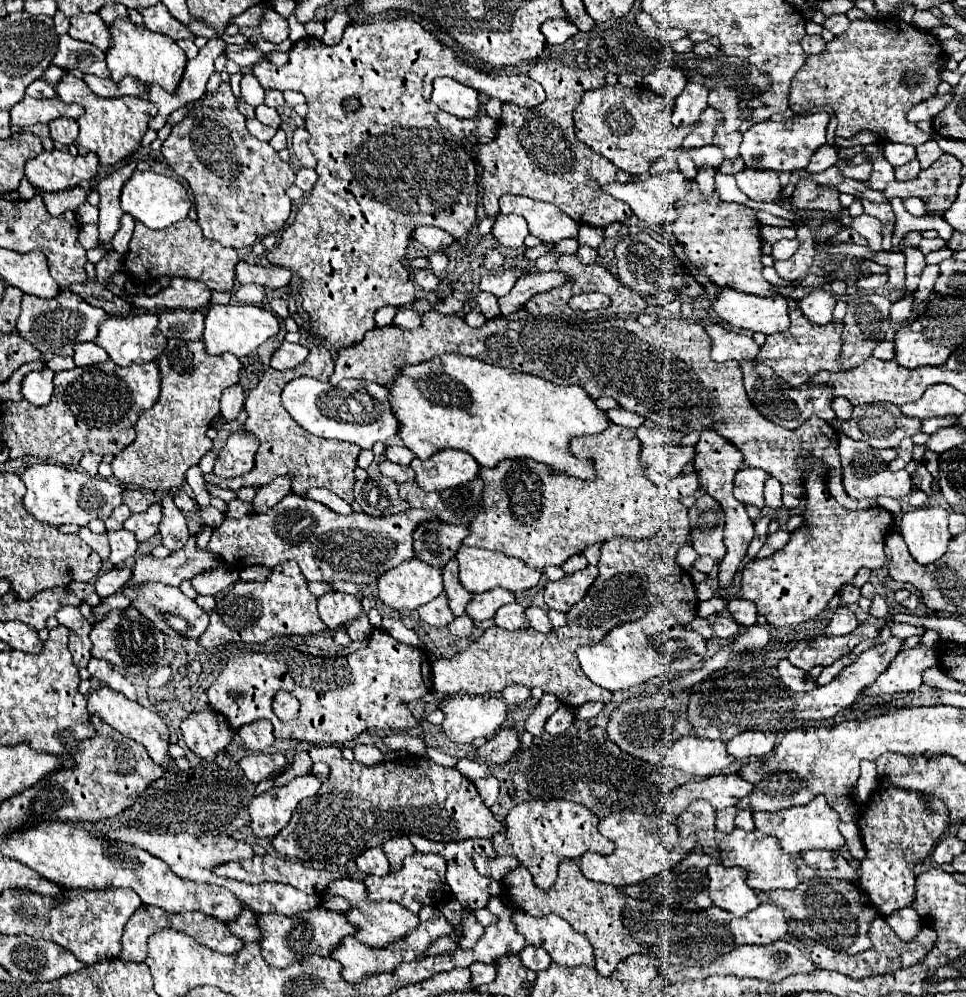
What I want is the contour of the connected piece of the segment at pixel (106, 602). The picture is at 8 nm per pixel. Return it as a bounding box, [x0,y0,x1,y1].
[92,594,130,616]

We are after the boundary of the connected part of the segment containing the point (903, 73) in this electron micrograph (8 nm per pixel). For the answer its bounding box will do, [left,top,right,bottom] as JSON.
[790,16,946,146]

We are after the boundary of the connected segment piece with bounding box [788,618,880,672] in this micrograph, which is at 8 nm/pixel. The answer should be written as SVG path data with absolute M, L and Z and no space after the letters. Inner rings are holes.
M830 618L816 620L806 640L798 642L788 652L788 660L796 668L808 672L814 666L830 666L832 662L850 654L862 640L876 640L880 636L880 630L870 624L862 624L860 628L844 636L824 636L824 630L828 624L830 624Z

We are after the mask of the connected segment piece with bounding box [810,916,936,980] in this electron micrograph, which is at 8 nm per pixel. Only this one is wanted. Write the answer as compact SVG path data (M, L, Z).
M878 916L872 926L870 926L870 940L874 940L874 946L878 948L870 948L866 952L860 952L856 956L848 956L848 954L838 954L836 950L828 950L828 946L822 946L822 944L816 944L814 950L812 950L812 960L824 968L824 970L836 970L840 974L846 974L854 980L860 980L860 978L868 978L868 976L876 976L876 974L890 974L890 972L896 972L898 968L908 968L916 962L920 962L934 946L936 942L936 932L928 926L924 926L920 930L920 934L912 940L912 942L902 942L894 930L886 924L886 920L882 916Z

